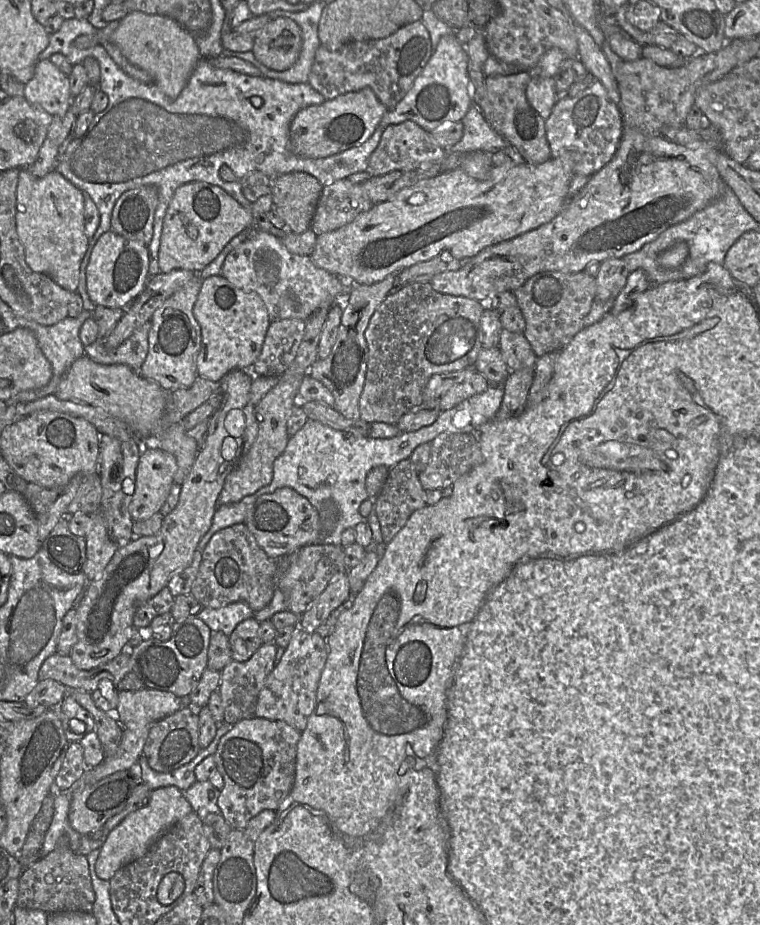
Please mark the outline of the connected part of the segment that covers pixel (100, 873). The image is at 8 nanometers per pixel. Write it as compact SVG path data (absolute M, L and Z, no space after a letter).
M176 786L153 790L148 803L127 815L107 836L96 860L97 876L109 881L120 868L143 857L165 832L192 811L193 808L186 800L184 792Z

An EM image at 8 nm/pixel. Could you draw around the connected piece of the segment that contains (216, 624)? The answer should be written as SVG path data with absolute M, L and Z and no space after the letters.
M235 602L218 609L203 607L196 617L212 632L221 631L230 636L240 622L253 618L254 613L247 603Z

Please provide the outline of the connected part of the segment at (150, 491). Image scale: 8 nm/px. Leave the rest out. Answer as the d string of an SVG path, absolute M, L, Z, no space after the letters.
M143 441L143 451L136 468L135 491L129 505L134 522L146 520L159 512L174 483L177 463L171 454Z

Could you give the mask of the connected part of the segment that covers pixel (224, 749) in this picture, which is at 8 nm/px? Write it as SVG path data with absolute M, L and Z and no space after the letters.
M242 719L219 741L214 753L216 769L224 779L218 807L232 829L243 828L263 810L277 811L289 795L296 773L301 732L279 720Z

